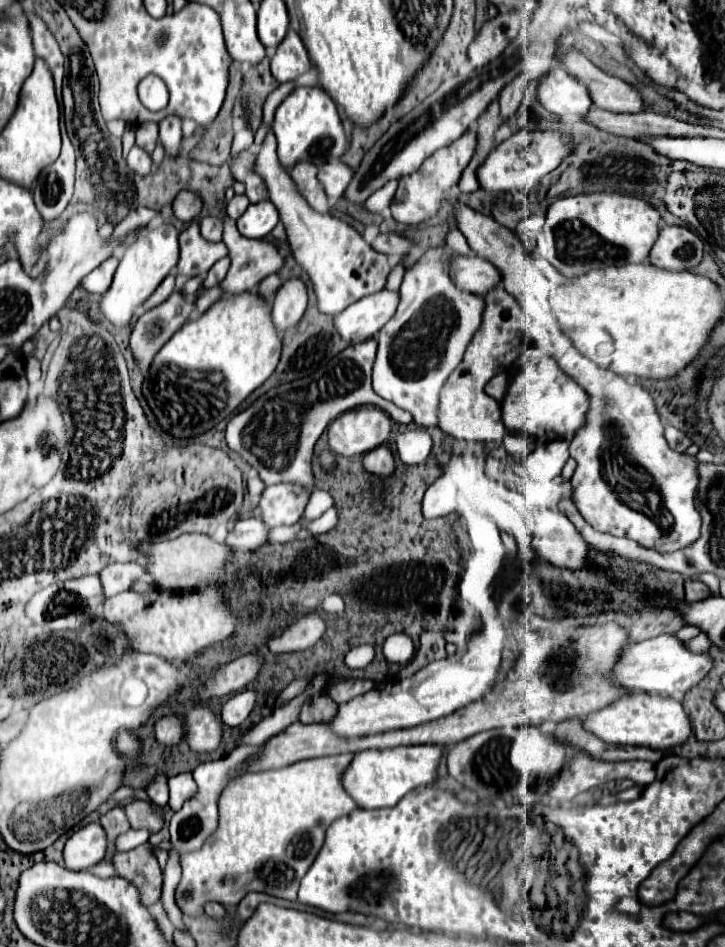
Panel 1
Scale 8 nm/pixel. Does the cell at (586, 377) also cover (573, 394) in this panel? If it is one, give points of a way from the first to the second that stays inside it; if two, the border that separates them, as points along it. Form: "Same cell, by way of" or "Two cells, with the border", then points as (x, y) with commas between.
Two cells, with the border (560, 367), (587, 394), (588, 409), (584, 420)

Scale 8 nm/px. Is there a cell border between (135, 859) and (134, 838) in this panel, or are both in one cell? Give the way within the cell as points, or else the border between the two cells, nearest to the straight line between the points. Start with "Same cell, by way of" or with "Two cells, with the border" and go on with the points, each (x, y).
Two cells, with the border (117, 851), (125, 852), (135, 850), (136, 848), (138, 848), (138, 846), (141, 846), (142, 844), (149, 842)

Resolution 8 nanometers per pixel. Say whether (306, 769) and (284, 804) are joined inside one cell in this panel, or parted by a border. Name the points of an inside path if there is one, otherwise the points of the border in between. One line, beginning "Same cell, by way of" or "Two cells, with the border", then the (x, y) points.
Same cell, by way of (295, 788)

